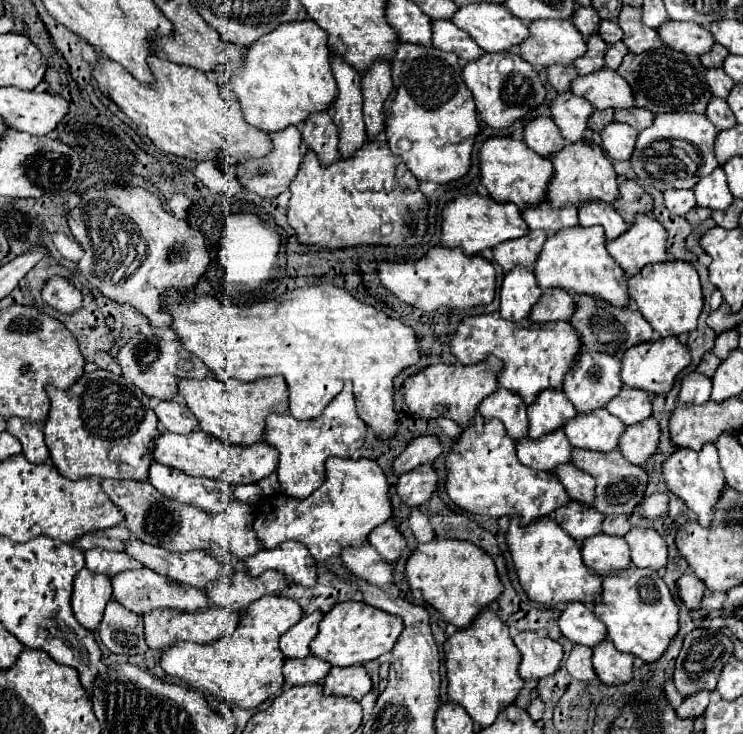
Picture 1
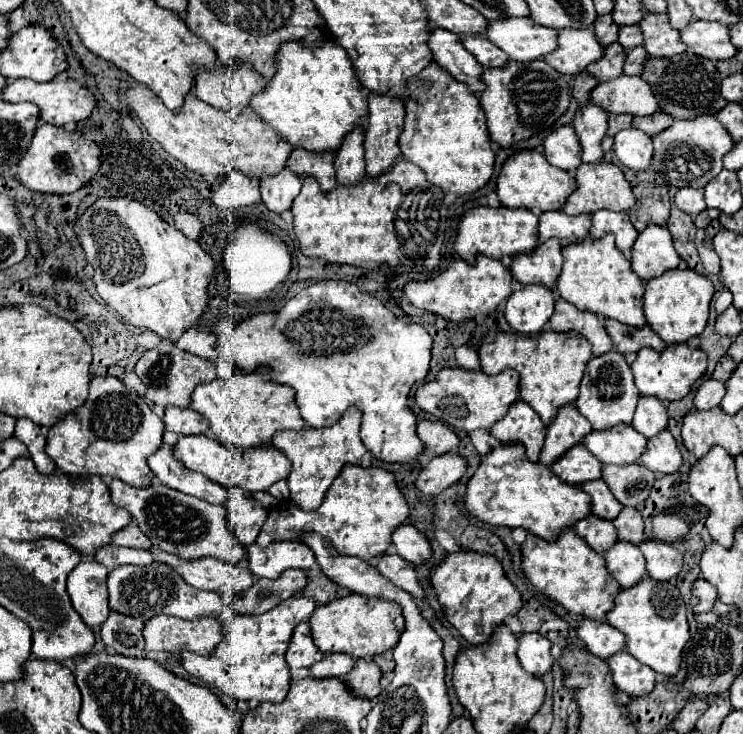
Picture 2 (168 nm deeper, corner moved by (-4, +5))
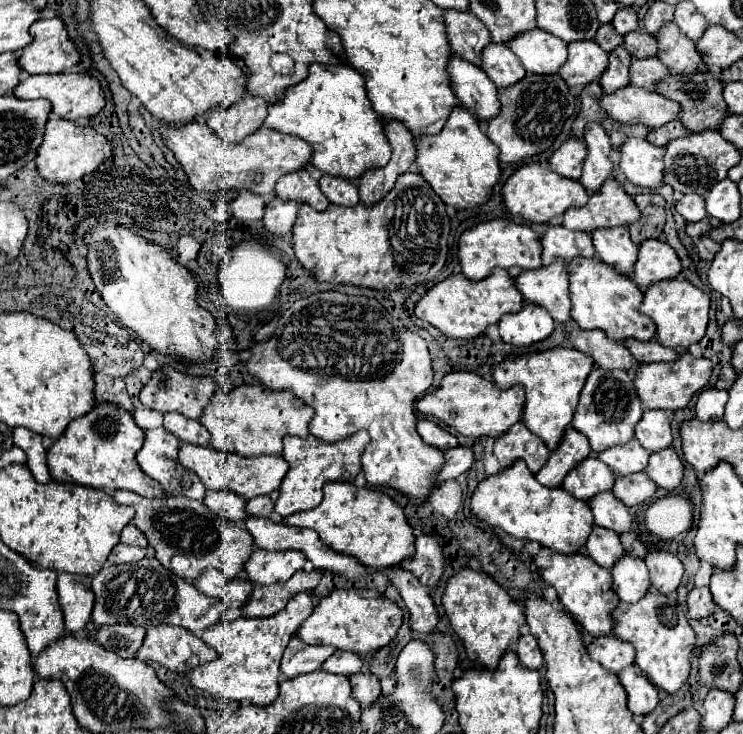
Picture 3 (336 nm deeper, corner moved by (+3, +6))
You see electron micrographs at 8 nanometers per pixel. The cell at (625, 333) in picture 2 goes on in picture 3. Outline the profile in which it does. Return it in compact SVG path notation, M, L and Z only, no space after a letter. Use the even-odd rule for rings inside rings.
M624 341L630 355L640 363L658 363L658 361L676 361L678 353L658 345L658 341Z

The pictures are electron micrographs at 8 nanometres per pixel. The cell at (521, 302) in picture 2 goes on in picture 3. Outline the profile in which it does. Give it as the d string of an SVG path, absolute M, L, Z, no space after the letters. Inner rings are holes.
M524 303L518 313L508 313L500 319L500 337L516 347L528 347L546 339L554 329L554 319L540 305Z

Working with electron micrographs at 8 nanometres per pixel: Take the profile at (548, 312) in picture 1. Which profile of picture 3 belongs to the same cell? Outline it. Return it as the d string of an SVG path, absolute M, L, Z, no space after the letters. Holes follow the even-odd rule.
M572 319L564 325L564 329L568 335L568 343L578 351L588 353L594 359L594 363L598 363L604 369L628 369L630 365L638 363L620 341L610 341L610 337L598 333L598 329L578 329L578 325L574 325Z

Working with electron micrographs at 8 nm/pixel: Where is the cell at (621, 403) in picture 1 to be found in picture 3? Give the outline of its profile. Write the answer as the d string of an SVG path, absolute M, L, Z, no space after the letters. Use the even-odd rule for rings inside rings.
M662 409L644 411L642 421L638 421L634 429L634 435L640 441L640 445L652 453L664 449L666 445L672 445L668 413Z

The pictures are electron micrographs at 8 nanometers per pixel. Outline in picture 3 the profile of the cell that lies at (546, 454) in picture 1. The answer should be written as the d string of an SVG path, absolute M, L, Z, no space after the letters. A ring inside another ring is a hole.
M586 457L582 465L576 465L562 481L562 489L572 493L576 499L588 501L600 491L610 491L614 485L614 471L598 461L596 457Z

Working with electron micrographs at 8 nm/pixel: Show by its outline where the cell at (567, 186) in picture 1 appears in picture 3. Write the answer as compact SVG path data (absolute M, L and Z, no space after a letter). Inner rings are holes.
M608 177L602 189L590 195L584 207L568 209L562 217L562 225L576 231L594 231L596 227L630 225L640 217L640 211L616 179Z

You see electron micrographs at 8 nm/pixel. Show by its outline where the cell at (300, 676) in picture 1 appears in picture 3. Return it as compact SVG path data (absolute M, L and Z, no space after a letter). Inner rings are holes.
M336 651L332 657L328 657L322 663L322 671L346 675L346 677L350 677L352 673L360 673L362 667L364 667L362 657L356 653L350 653L350 651Z

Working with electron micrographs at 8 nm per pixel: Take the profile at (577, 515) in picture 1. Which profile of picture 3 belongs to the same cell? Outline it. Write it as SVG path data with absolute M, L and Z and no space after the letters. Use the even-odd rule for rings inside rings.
M594 525L590 539L586 539L586 551L598 565L608 567L608 569L614 565L614 561L618 557L624 555L618 533L610 531L610 529L602 529L598 525Z

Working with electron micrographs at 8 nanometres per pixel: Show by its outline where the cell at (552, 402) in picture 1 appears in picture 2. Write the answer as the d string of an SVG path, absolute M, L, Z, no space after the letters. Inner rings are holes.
M569 406L569 410L561 410L561 414L557 414L557 422L547 428L541 464L551 466L553 462L557 462L565 454L565 450L569 452L573 446L581 444L591 430L593 428L585 420L585 416L581 416L573 406Z

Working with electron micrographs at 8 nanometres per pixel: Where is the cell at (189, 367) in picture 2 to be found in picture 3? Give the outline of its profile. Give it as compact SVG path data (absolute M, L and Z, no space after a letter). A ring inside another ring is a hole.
M162 365L160 369L156 369L150 377L150 381L142 387L140 391L140 403L148 409L160 411L160 413L168 413L168 411L176 411L182 413L188 419L198 419L204 405L210 401L214 393L214 383L210 377L192 377L188 373L182 373L178 369L174 369L172 365Z

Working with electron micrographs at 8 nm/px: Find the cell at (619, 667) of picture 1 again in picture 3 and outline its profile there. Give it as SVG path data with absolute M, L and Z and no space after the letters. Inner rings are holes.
M628 665L622 669L622 673L618 673L618 679L628 693L628 709L632 713L646 715L658 705L658 689L648 681L638 665Z

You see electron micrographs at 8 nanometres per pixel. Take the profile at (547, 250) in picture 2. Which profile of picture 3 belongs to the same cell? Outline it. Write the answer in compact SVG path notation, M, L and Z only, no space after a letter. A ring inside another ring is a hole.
M552 261L548 267L540 267L540 269L526 269L516 277L516 287L518 291L524 295L526 301L536 303L540 307L544 307L554 321L564 323L570 319L570 295L568 295L568 273L566 273L566 263L560 261Z

